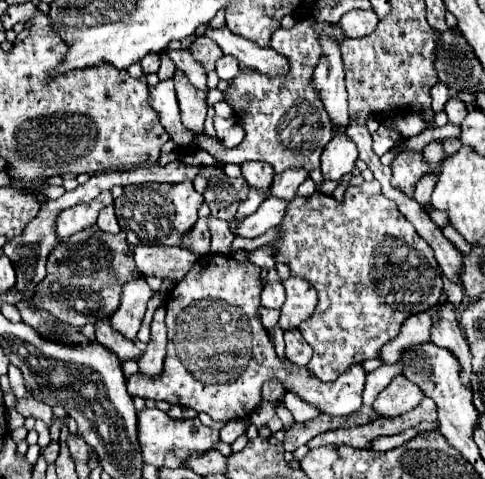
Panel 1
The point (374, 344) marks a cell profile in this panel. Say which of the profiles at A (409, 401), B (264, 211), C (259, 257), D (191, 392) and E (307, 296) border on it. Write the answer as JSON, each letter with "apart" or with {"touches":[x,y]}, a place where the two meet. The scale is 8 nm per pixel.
{"A":"apart","B":{"touches":[283,215]},"C":{"touches":[272,255]},"D":{"touches":[332,380]},"E":{"touches":[316,293]}}

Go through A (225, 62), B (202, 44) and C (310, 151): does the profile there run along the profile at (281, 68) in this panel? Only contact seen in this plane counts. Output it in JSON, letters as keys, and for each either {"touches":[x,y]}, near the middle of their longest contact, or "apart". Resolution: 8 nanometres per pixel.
{"A":{"touches":[235,58]},"B":{"touches":[215,42]},"C":{"touches":[274,76]}}

